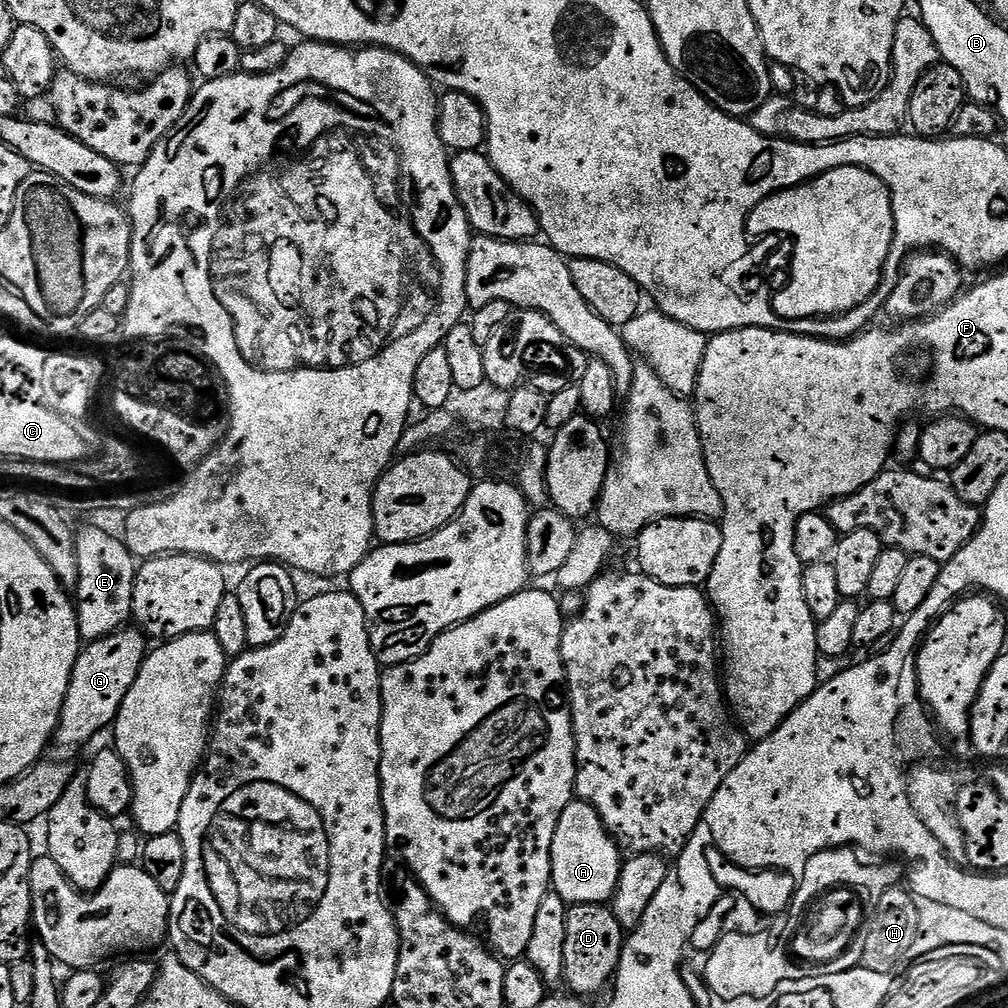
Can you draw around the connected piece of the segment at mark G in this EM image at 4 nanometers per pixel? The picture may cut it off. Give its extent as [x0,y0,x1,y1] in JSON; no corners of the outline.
[55,626,146,748]

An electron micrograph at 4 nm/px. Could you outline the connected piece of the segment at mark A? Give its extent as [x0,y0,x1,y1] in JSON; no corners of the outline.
[551,798,622,904]

